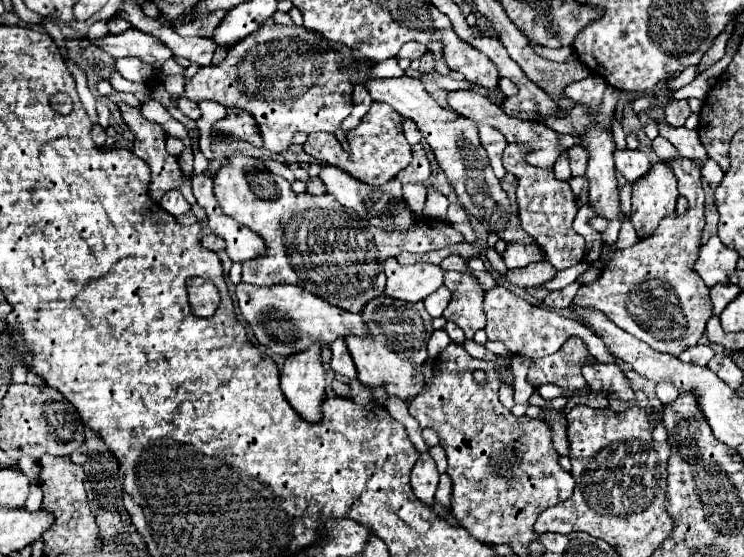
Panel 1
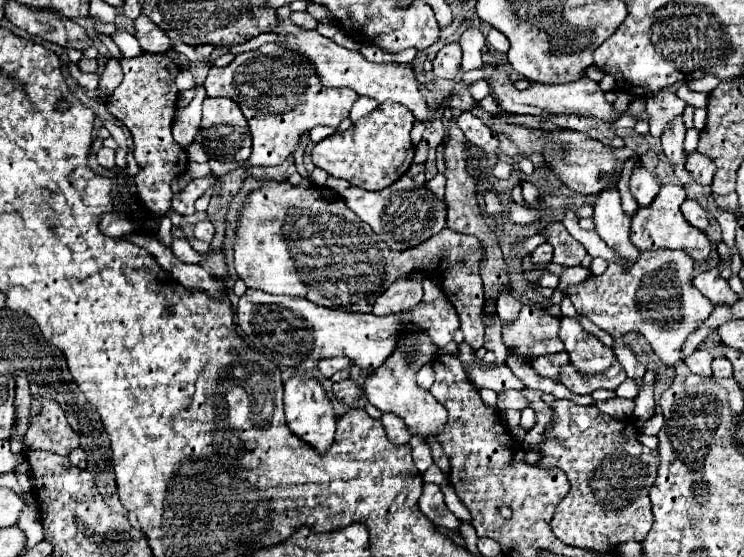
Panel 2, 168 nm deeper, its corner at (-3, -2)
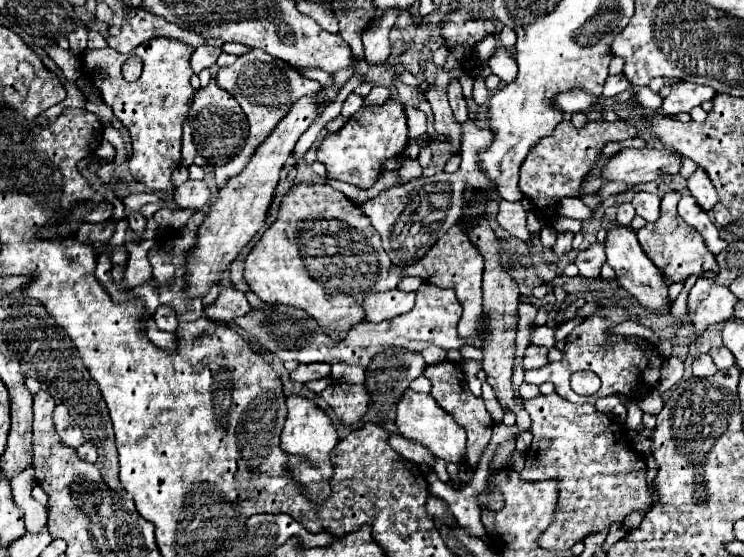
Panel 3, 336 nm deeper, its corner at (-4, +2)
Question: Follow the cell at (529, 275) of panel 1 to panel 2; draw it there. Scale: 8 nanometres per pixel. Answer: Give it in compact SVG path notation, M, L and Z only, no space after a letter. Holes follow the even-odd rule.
M573 266L573 268L565 268L561 274L557 274L559 276L559 290L563 292L563 290L567 290L569 286L575 286L575 284L581 284L583 280L587 280L587 276L589 276L589 270L585 270L585 268L581 268L581 266Z

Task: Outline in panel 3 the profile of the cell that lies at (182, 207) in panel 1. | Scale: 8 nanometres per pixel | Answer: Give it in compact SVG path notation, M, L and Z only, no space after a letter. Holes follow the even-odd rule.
M188 180L174 190L174 202L180 208L200 210L208 200L210 200L210 188L206 186L206 182L200 180Z

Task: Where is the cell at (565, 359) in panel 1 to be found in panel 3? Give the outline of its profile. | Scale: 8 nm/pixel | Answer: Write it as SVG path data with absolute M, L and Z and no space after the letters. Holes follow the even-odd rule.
M530 344L524 352L524 358L522 358L522 368L524 370L532 370L532 368L542 368L544 364L548 364L548 348L544 346L534 346Z

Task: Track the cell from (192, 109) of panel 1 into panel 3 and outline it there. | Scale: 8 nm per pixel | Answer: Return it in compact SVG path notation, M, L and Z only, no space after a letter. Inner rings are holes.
M212 76L210 84L206 88L198 88L192 100L190 108L190 126L192 126L192 138L198 154L212 166L222 166L230 162L238 150L246 144L248 138L248 120L240 108L240 104L216 84L216 76Z

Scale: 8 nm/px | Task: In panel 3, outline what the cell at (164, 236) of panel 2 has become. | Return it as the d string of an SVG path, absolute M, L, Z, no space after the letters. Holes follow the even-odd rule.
M160 306L160 308L156 310L154 320L156 320L158 328L164 330L164 332L172 332L172 334L174 334L176 328L178 328L178 320L176 320L176 316L174 316L172 312L168 312L166 306Z

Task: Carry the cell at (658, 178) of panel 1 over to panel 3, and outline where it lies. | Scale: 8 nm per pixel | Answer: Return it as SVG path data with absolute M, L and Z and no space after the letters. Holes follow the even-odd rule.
M668 192L662 198L662 214L660 220L656 224L646 224L644 228L640 228L636 232L638 242L642 244L642 250L646 252L646 256L658 266L658 270L670 280L670 282L682 282L688 276L700 276L706 270L718 274L718 264L712 252L708 252L702 236L688 226L676 212L676 204L680 200L678 192Z

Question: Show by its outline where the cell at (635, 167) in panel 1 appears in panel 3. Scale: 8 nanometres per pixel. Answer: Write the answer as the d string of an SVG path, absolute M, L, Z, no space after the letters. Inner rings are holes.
M636 192L632 206L636 208L636 214L642 216L646 222L656 222L660 218L660 198L656 194Z

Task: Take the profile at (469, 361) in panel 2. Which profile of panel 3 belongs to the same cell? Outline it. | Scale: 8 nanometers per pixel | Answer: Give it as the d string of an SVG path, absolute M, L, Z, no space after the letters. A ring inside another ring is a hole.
M616 302L612 304L600 304L598 312L590 314L584 318L582 324L578 324L566 338L566 348L564 348L564 358L552 364L546 364L540 370L528 370L524 380L530 384L542 384L542 382L552 382L556 388L556 394L566 398L568 402L574 404L594 404L602 396L612 396L612 394L622 394L630 400L638 400L646 392L650 392L658 382L660 382L660 368L664 364L664 356L654 348L652 344L634 344L626 342L624 336L612 334L612 328L622 324L624 320L638 322L638 314L634 310L628 310ZM578 370L590 370L598 374L602 380L602 388L594 396L580 396L570 388L570 376Z

